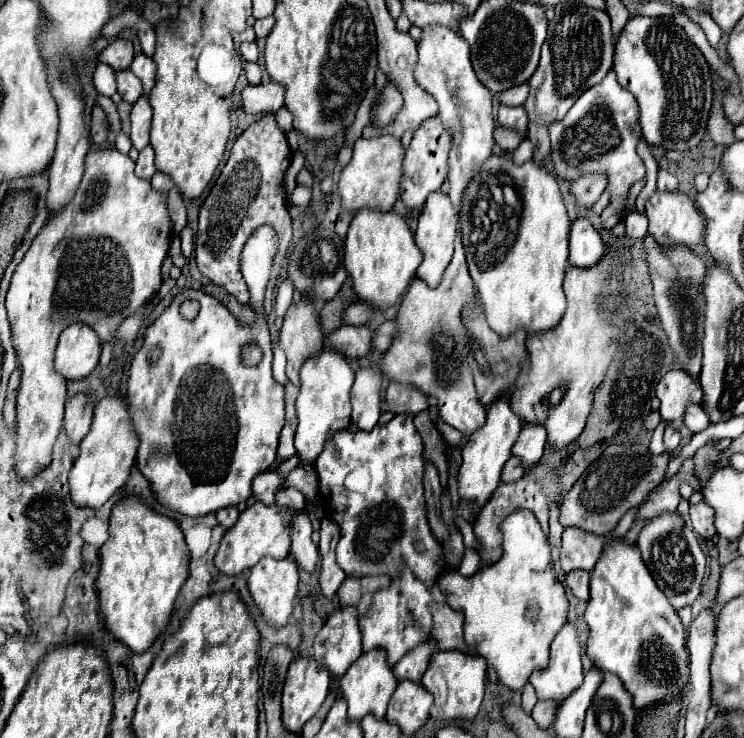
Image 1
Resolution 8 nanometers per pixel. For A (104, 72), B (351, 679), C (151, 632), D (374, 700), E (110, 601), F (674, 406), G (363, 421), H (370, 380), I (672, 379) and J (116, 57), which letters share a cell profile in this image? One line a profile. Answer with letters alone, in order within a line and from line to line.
A
B D
C E
F I
G H
J

